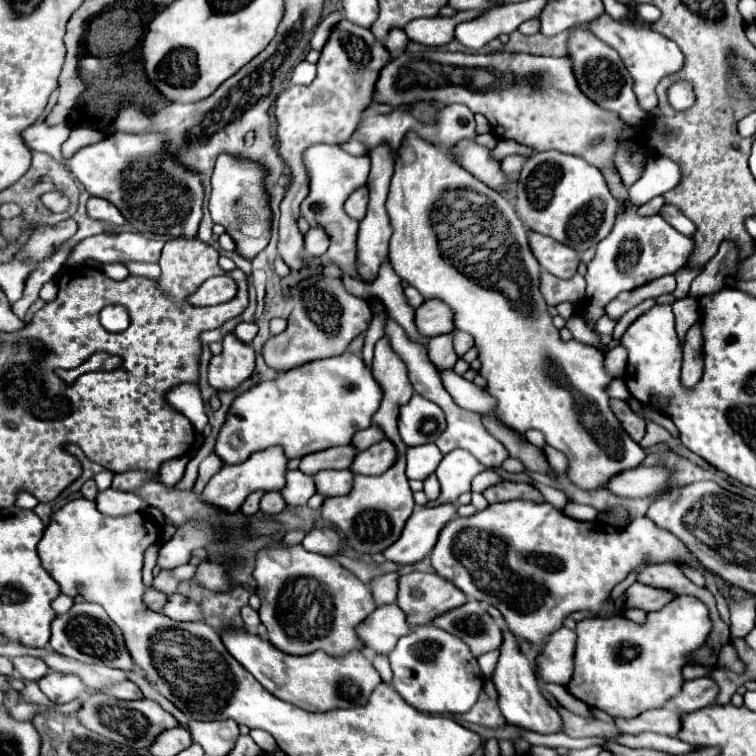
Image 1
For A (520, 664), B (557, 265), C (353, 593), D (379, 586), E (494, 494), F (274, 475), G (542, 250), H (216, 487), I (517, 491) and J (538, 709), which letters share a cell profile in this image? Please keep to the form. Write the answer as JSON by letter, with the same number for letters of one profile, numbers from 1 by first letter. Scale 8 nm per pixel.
{"A":1,"B":2,"C":3,"D":4,"E":5,"F":6,"G":2,"H":6,"I":5,"J":1}

